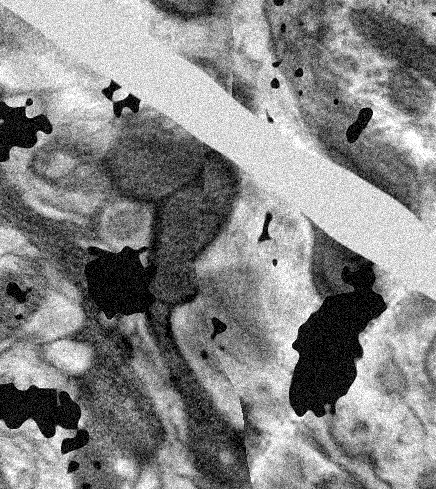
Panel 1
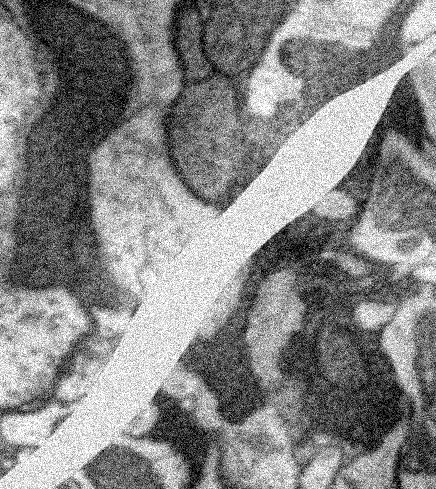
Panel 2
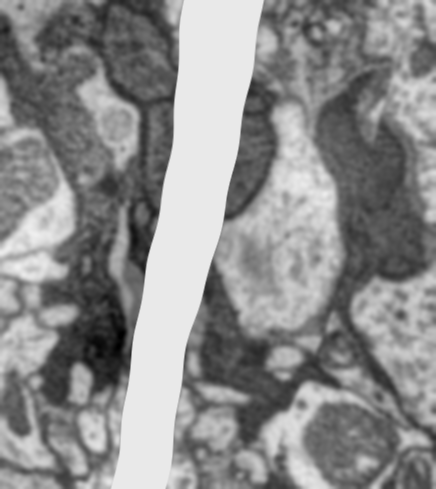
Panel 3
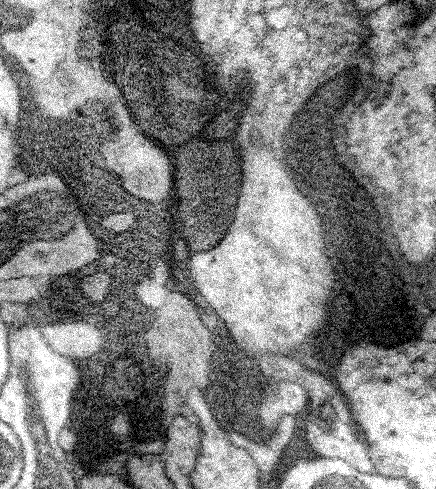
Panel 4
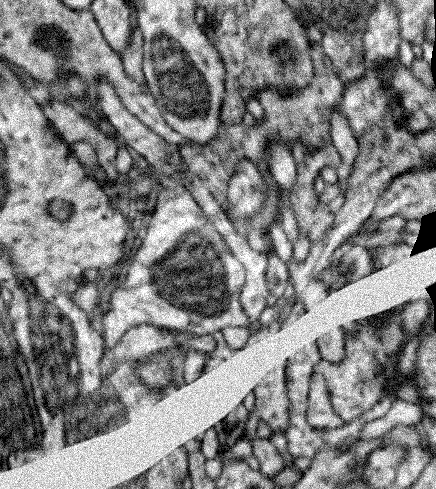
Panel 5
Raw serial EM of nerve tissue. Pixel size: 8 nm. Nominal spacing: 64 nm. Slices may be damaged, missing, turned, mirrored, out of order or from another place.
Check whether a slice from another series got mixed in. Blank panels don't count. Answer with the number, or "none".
5

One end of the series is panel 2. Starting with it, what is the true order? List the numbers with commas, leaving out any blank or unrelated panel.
2, 4, 3, 1

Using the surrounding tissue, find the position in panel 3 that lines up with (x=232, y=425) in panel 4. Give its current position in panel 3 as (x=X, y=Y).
(x=226, y=381)

